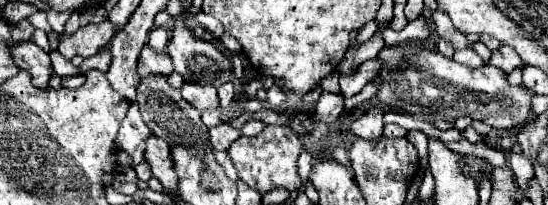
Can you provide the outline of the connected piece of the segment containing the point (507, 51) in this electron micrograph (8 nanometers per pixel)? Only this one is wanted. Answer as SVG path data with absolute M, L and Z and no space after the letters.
M500 45L496 51L492 51L490 65L494 65L494 67L500 67L502 71L510 73L512 69L516 69L516 67L522 67L524 63L522 63L522 59L518 57L518 53L516 53L512 47Z

